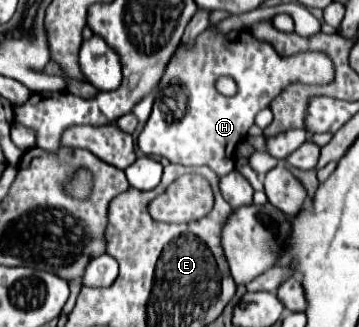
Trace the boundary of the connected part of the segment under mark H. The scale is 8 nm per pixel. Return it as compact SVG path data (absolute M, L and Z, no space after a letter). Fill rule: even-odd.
M209 25L197 39L193 45L179 45L177 51L173 53L173 57L169 59L163 79L159 81L157 89L155 89L155 103L153 103L153 111L151 111L151 119L145 123L137 143L139 149L145 155L151 157L167 157L171 163L179 163L179 165L207 165L211 167L219 177L231 173L235 169L235 147L245 139L249 127L255 121L255 115L261 109L267 109L271 105L271 101L293 81L301 81L301 83L329 83L333 79L333 63L329 63L327 55L323 53L315 53L315 51L307 51L295 57L279 57L277 51L273 49L271 43L267 41L259 41L257 37L253 37L253 33L247 31L233 31L233 33L217 33L215 25ZM221 77L233 77L237 83L237 95L233 97L225 97L217 91L215 81Z

